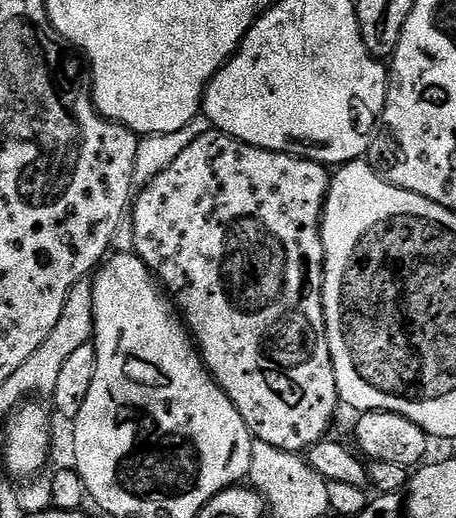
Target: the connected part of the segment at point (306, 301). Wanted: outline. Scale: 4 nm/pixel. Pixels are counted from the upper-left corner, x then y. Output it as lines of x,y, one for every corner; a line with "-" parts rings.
213,130
209,134
201,134
201,138
193,142
193,146
187,147
173,161
173,166
161,170
157,178
142,185
129,216
129,227
135,239
134,255
158,277
174,307
185,317
186,327
199,349
200,356
203,357
207,371
219,384
221,391
231,399
237,414
241,414
245,426
251,431
252,437
275,446
277,450
298,454
312,448
317,441
330,433
327,431
335,420
335,411
341,408
335,363
329,350
323,309
323,208
327,204
327,192
331,189
332,179
328,165
319,164
316,160
306,160
304,156
291,156
287,152
270,152
264,148
249,146
245,142
226,136
224,132

